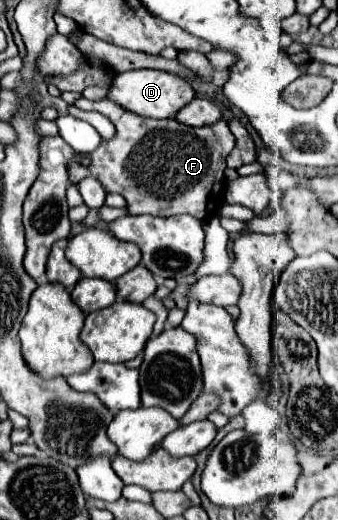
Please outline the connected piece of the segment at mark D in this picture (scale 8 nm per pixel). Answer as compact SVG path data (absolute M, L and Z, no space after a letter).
M128 70L116 74L114 82L110 84L108 98L124 110L144 118L174 118L176 112L194 98L194 90L184 78L172 76L162 70Z

